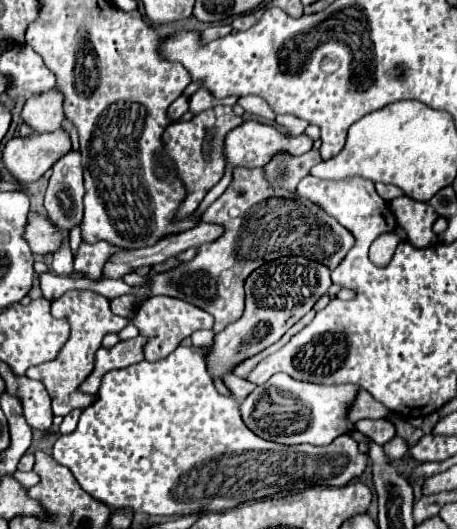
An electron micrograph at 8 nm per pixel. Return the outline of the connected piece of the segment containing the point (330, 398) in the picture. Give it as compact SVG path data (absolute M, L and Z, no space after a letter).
M275 374L265 386L255 386L255 390L241 402L241 416L245 426L261 436L263 440L273 440L277 444L331 444L337 436L355 430L349 422L347 412L357 398L359 388L355 384L335 384L321 386L311 382L293 380L287 374Z

